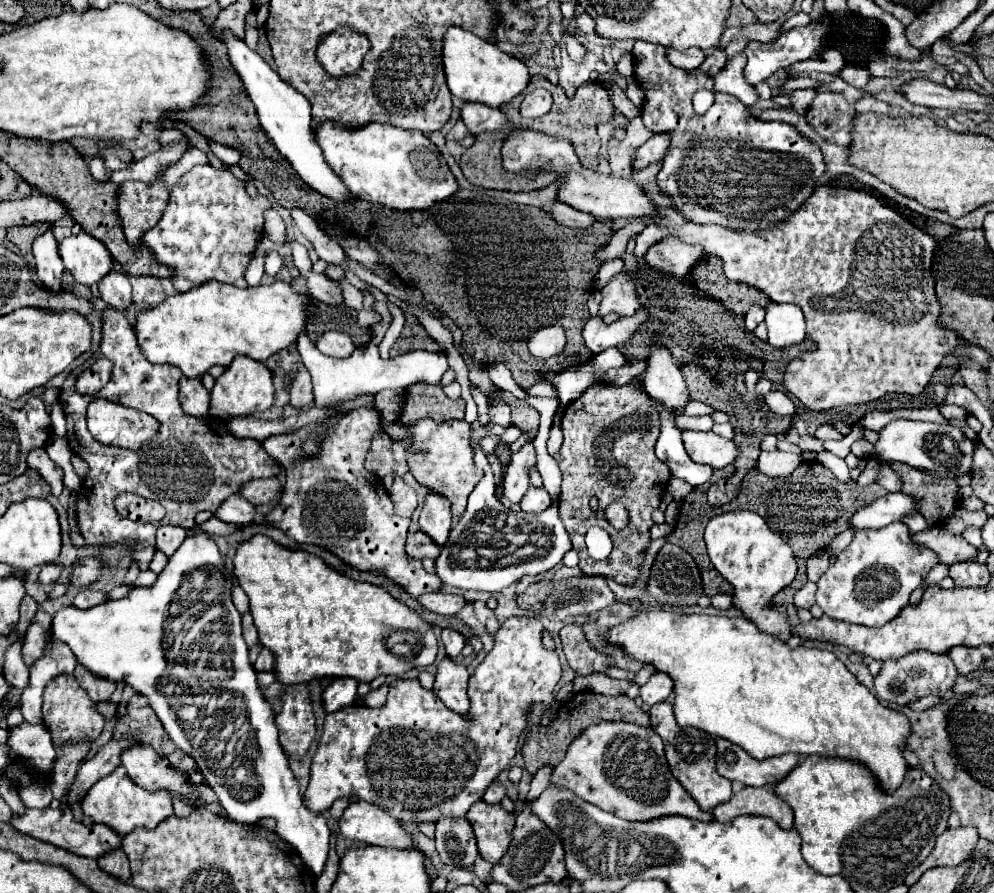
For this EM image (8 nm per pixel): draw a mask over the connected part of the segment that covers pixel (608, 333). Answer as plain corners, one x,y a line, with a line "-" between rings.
640,310
632,318
620,318
612,324
606,324
602,316
590,316
584,326
584,342
598,354
606,348
622,348
630,342
636,330
640,330

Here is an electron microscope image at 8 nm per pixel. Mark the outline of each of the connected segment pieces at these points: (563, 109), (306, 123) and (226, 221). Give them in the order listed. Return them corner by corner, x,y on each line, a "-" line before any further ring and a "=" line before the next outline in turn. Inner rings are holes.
532,76
530,84
526,86
524,92
520,92
512,102
508,102
506,106
500,108
502,112
506,112
510,116
510,120
514,120
514,128
528,128
528,130
536,130
536,132
542,132
542,134
550,134
550,136
556,136
556,138
566,138
572,142
578,158
580,158
580,164
584,168
597,170
598,167
598,154
600,148
600,138
596,134
599,123
609,122
614,118
614,107
606,88
600,84
600,82
586,82
578,88
578,94
574,98
568,98
564,94
564,90
560,86
554,86
550,84
544,76
-
534,88
548,88
552,98
554,98
554,104
552,104
552,110
542,116
542,118
522,118
516,110
512,108
518,108
514,104
520,104
524,100
526,94
530,94
=
228,30
220,32
220,40
224,42
224,46
228,50
230,64
236,70
236,74
240,76
240,80
248,92
248,98
256,106
260,126
264,128
268,138
276,144
278,152
284,154
286,160
290,160
292,168
306,182
306,186
314,188
316,192
320,192
336,202
344,202
344,200
352,198
352,194
340,182
340,178
336,178
332,168
328,168
328,164
322,160
324,156
314,138
314,122
310,116
308,100
300,92
296,92
290,84
286,84
254,50
250,50
244,44
244,40
240,40
238,36
234,36
=
210,164
194,166
190,172
186,172
176,186
170,192
170,200
166,204
166,210
156,224
156,228
150,228
142,236
144,248
148,248
154,258
168,266
174,274
170,276
170,282
176,292
188,292
190,288
202,284
204,280
218,280
228,282
234,286
248,286
244,272
248,268
248,262
252,260
258,242
262,240
264,232
264,212
270,210
272,204
266,196
250,196
246,192
246,182
238,180
228,170
214,170

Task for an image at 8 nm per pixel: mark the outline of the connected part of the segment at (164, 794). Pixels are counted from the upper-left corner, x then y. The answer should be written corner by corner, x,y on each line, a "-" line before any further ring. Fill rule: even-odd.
118,766
116,770
112,770
108,776
98,780
90,788
90,792
82,800
82,812
94,822
106,824
114,828
120,836
126,836
136,828
146,828
146,830
156,828
166,816
174,814
174,808
172,808
172,796
168,794
168,790
148,792
146,788
134,784
124,772
124,768

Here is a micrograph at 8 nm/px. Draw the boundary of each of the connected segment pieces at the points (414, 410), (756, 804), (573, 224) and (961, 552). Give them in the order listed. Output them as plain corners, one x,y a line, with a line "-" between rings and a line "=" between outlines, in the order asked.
412,384
406,388
406,402
400,414
400,424
414,424
414,420
422,420
422,418
432,418
436,422
444,422
444,420
462,420
464,418
464,400
450,400
444,390
440,386
426,386
426,384
=
770,786
762,788
744,788
738,794
734,794
728,802
718,804
714,810
714,820
728,822
738,816
768,816
772,818
780,828
790,830
794,816
786,802
782,802
778,796
774,796
=
556,202
554,208
552,208
552,218
558,220
560,224
564,226
570,226
570,228
588,228
596,222
596,218
588,212
580,212
568,204
562,204
562,202
=
938,526
936,530
932,528
928,532
912,534
912,538
918,544
926,544
928,548
932,548
940,556
942,564
946,564
946,566
976,560
978,550
972,544
968,544
962,536
954,536
954,534
946,532
942,526

